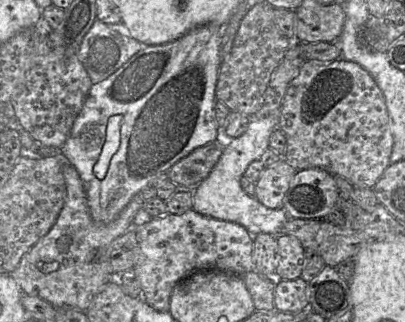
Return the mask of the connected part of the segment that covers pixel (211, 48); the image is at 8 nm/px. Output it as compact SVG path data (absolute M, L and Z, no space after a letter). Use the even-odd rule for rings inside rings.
M203 25L182 37L161 45L145 46L115 73L92 85L72 130L60 148L66 163L76 168L84 184L88 207L94 221L114 221L131 199L150 185L160 173L167 172L175 163L193 150L215 141L222 131L215 117L216 85L221 65L221 30L224 26ZM113 115L121 115L120 145L112 156L106 176L97 178L93 173L102 145L106 125Z

